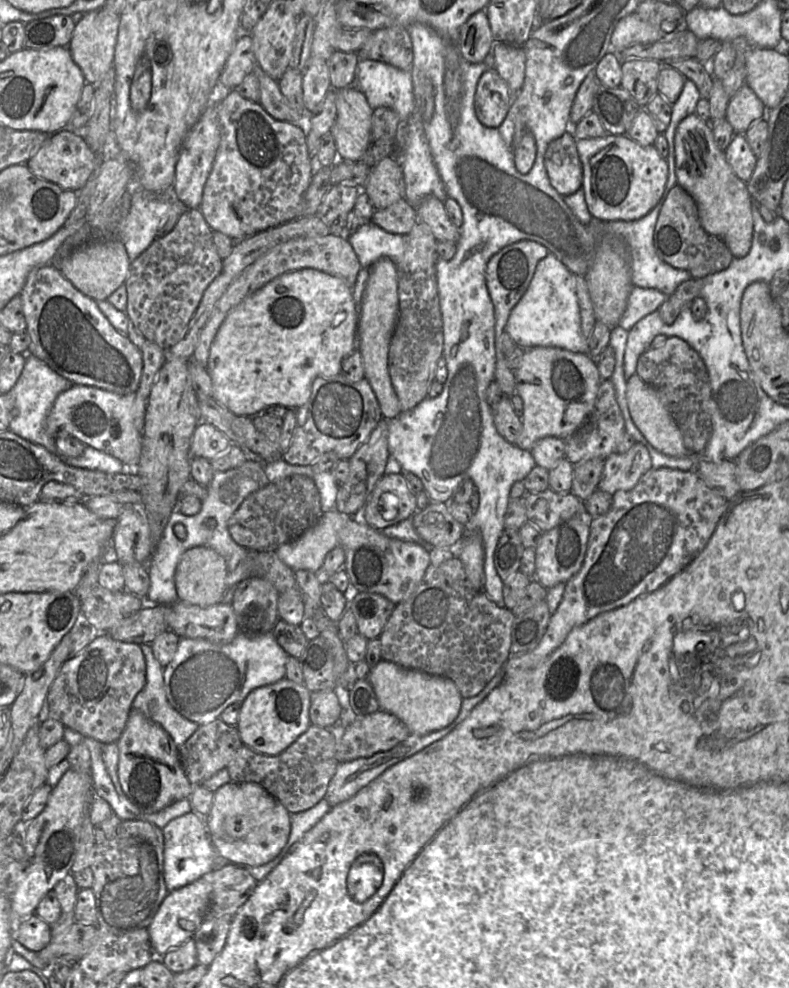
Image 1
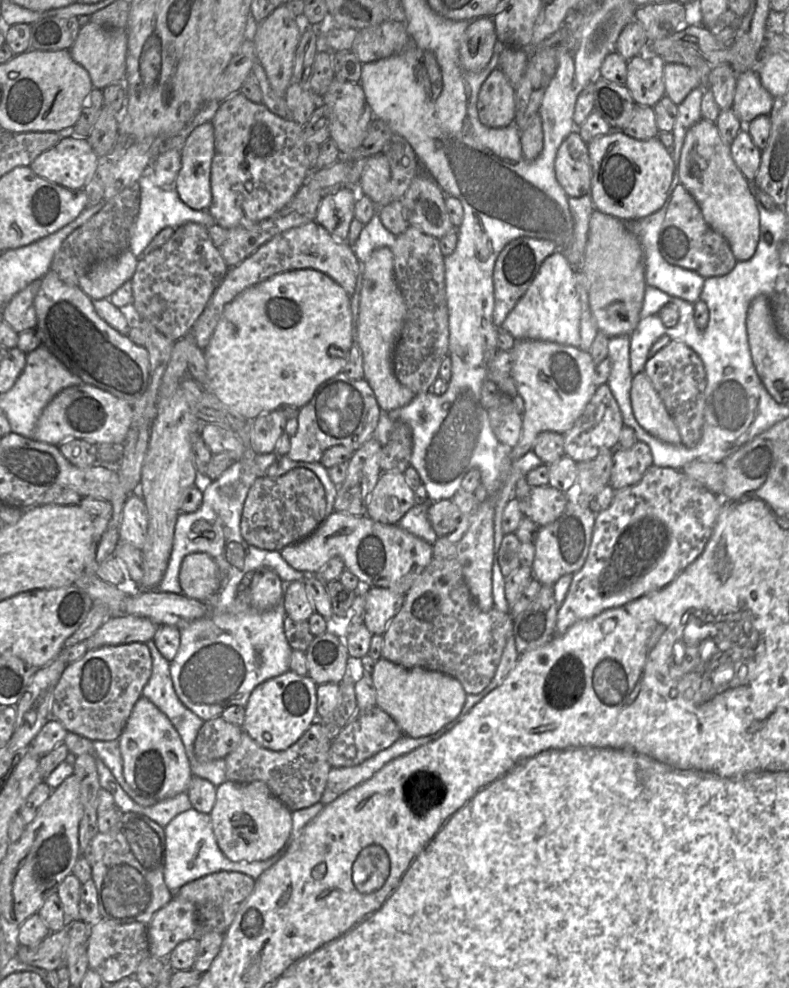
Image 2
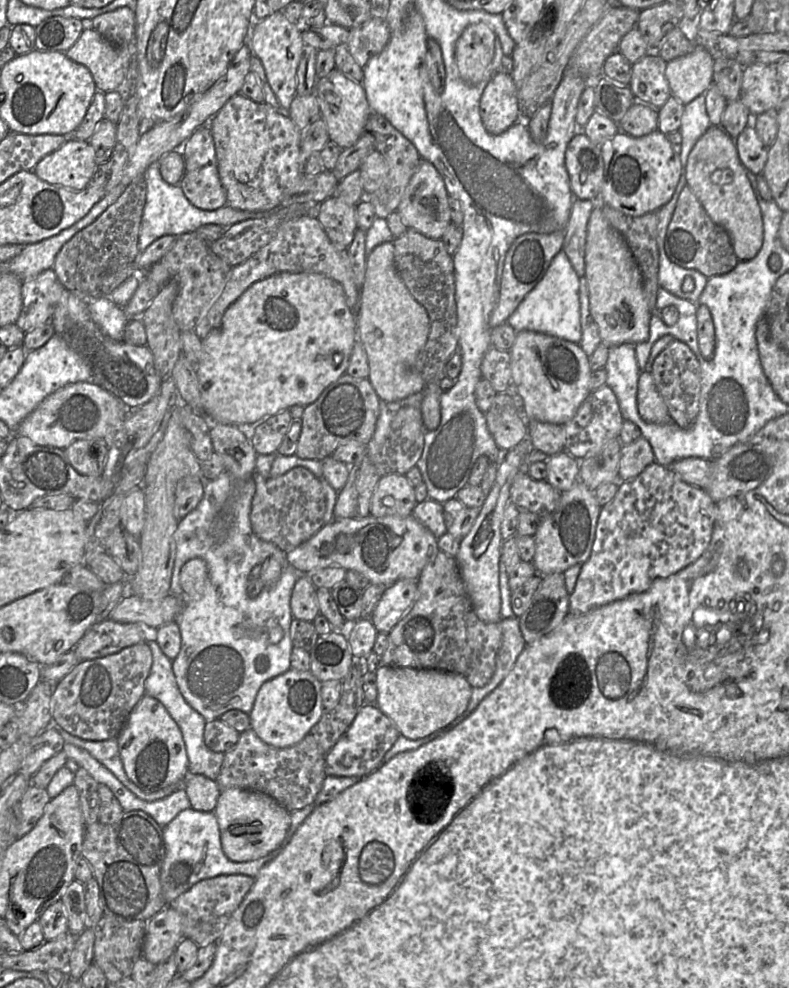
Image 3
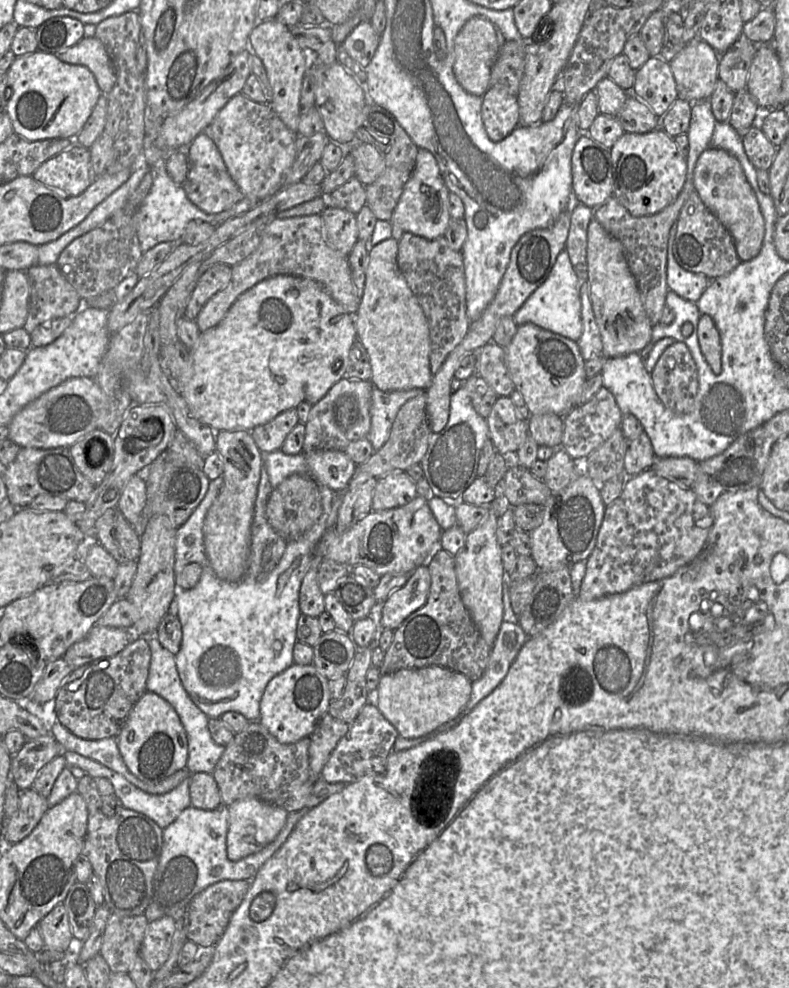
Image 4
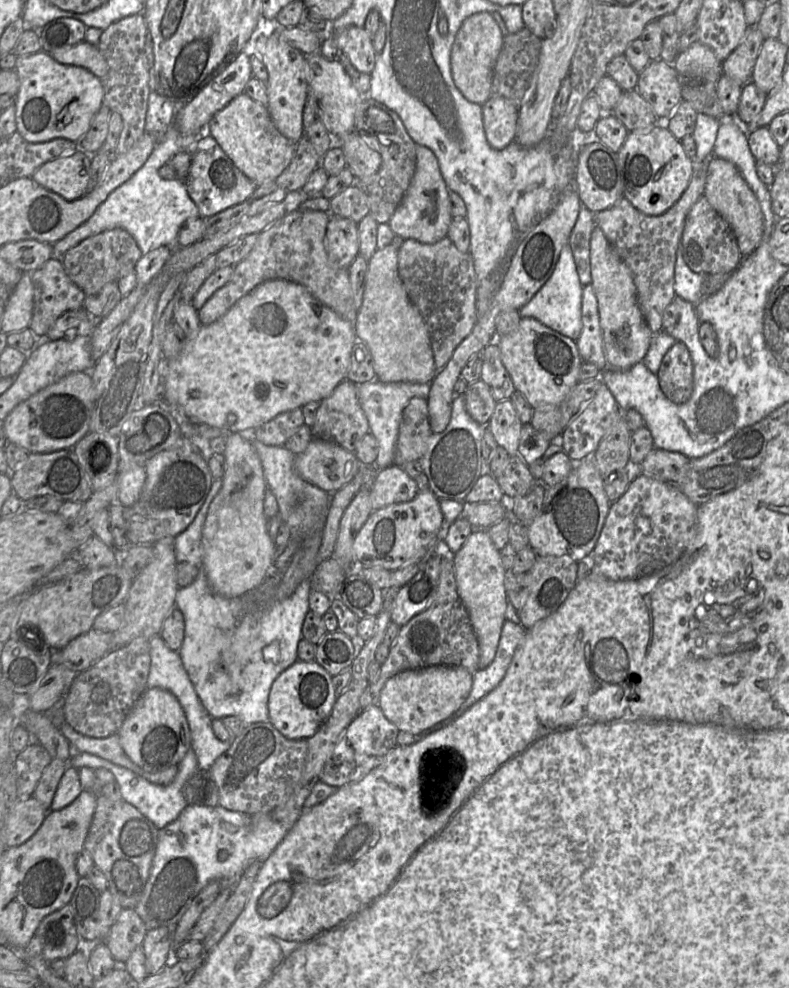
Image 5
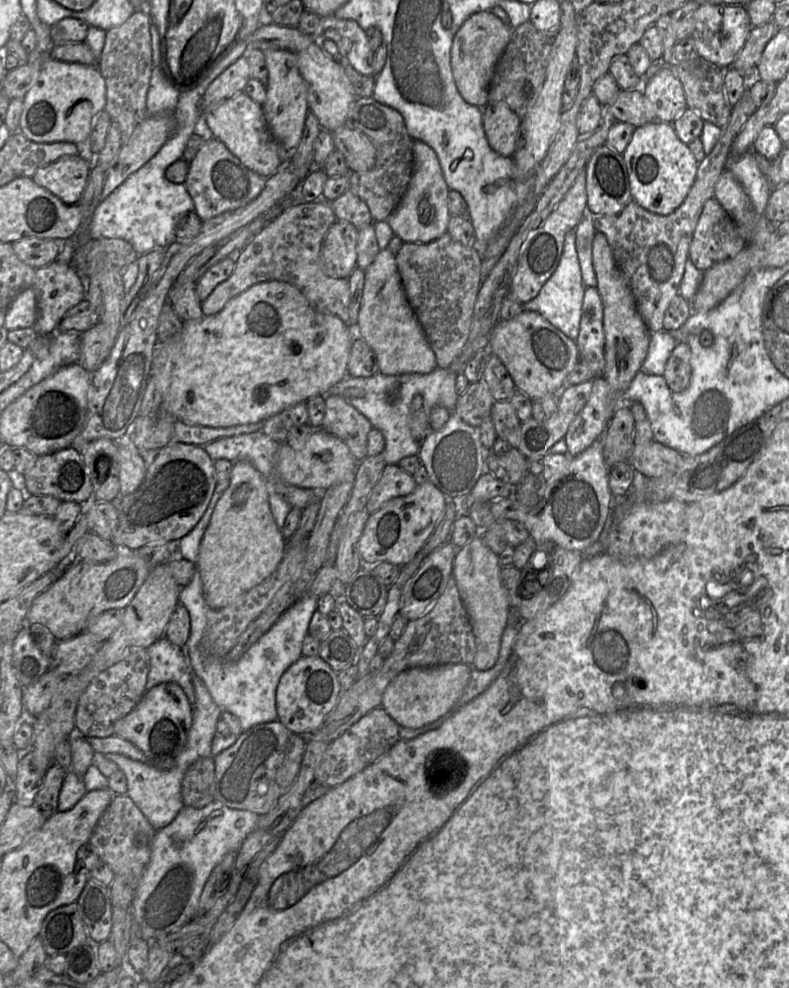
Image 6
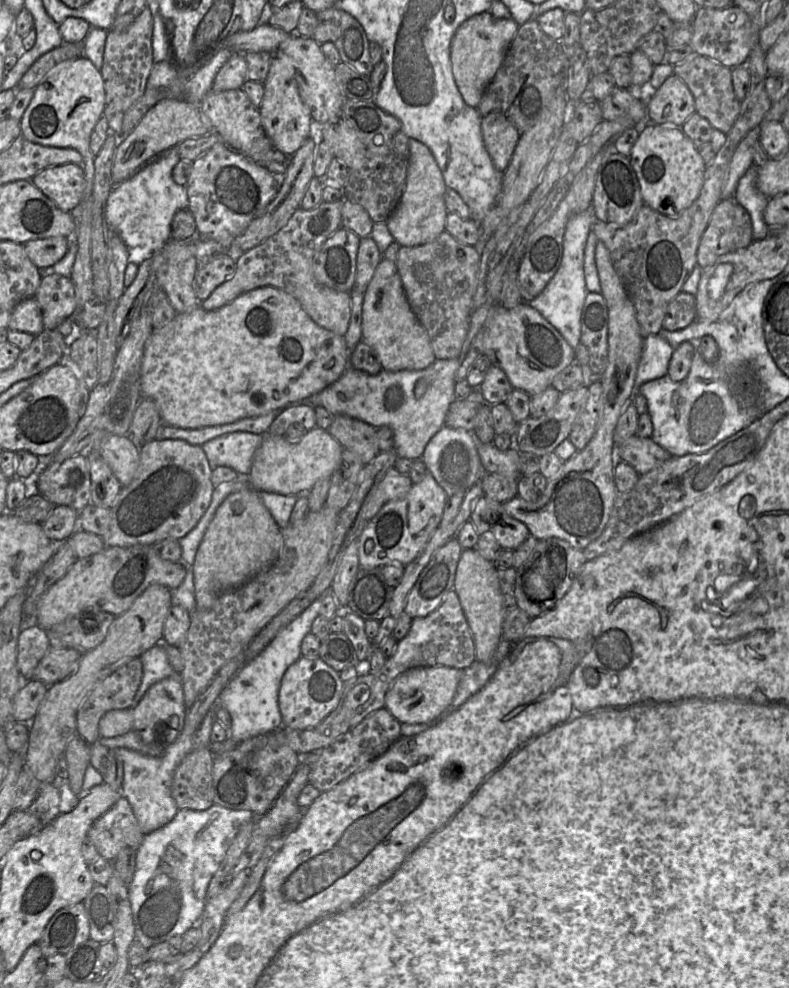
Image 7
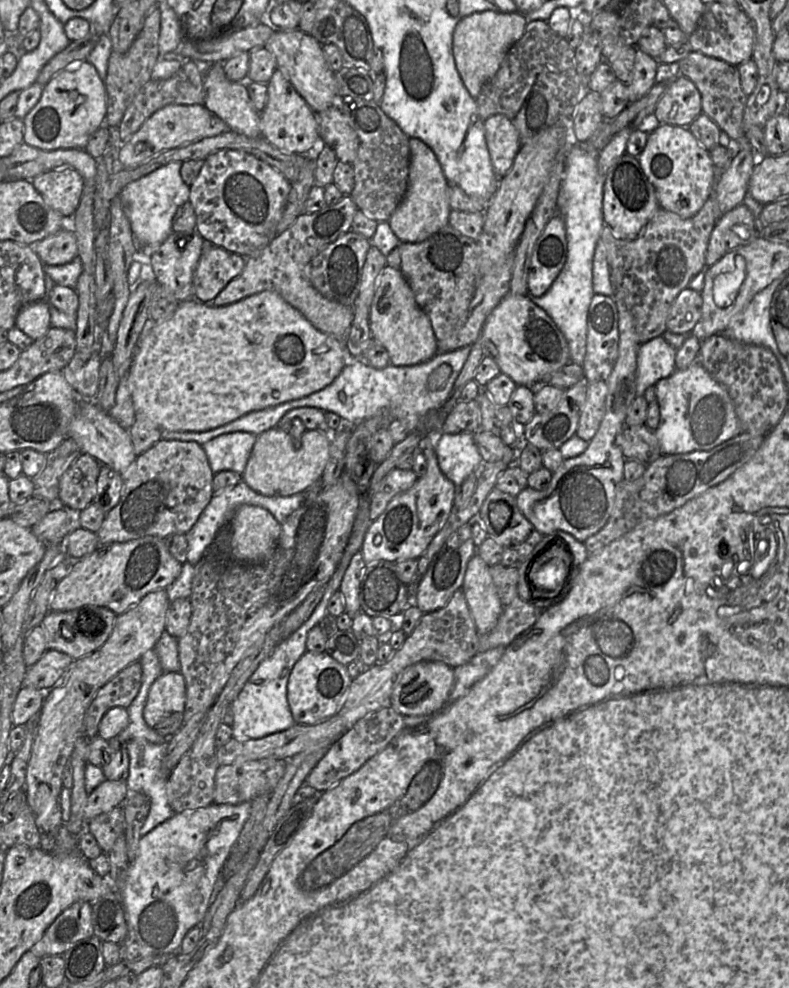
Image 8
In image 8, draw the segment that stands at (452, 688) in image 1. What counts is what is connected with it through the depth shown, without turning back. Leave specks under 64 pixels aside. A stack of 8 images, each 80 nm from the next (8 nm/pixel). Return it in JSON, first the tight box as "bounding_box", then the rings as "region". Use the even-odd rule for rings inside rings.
{"bounding_box":[390,661,454,716],"region":[[[422,661],[406,668],[396,681],[390,707],[402,716],[432,715],[441,709],[454,684],[454,669],[441,662]]]}

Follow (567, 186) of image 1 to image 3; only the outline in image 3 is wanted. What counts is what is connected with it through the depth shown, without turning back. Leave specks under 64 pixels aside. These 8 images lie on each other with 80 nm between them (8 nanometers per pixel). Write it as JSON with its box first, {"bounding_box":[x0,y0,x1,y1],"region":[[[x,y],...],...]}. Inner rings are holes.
{"bounding_box":[565,133,604,200],"region":[[[584,133],[576,134],[567,146],[565,166],[575,198],[599,200],[604,181],[600,145],[592,143]]]}

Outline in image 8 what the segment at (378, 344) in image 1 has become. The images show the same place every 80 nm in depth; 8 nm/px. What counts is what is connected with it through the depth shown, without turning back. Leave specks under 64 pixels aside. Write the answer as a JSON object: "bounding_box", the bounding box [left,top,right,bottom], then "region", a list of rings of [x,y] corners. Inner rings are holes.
{"bounding_box":[369,265,438,365],"region":[[[386,265],[381,270],[370,306],[369,327],[372,339],[378,341],[388,351],[391,365],[421,364],[438,353],[431,321],[416,303],[414,294],[400,269]]]}

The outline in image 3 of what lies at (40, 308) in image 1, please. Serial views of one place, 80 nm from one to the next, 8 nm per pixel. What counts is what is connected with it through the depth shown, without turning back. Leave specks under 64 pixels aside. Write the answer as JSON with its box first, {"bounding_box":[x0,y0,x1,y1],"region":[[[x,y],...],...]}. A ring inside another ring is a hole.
{"bounding_box":[51,292,162,410],"region":[[[65,292],[56,305],[51,323],[60,336],[90,367],[91,381],[118,398],[128,410],[150,401],[160,390],[162,378],[154,367],[151,351],[144,346],[128,344],[106,336],[92,320],[88,297]]]}

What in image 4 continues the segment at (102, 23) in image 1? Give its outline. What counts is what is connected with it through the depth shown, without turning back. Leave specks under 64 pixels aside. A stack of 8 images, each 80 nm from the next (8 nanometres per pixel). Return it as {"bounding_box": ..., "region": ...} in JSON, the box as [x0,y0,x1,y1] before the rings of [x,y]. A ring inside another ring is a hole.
{"bounding_box":[56,36,117,94],"region":[[[96,36],[83,37],[77,44],[56,55],[63,62],[87,67],[102,94],[108,94],[114,87],[117,77],[113,62]]]}

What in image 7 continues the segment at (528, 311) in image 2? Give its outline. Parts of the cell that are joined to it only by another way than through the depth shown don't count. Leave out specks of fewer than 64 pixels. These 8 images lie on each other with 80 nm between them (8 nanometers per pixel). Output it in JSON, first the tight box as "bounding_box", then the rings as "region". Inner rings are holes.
{"bounding_box":[526,207,598,349],"region":[[[592,207],[569,219],[563,238],[562,259],[557,272],[536,298],[526,302],[556,328],[573,349],[580,341],[581,314],[588,293],[584,275],[584,250],[596,220],[598,219],[595,218]]]}

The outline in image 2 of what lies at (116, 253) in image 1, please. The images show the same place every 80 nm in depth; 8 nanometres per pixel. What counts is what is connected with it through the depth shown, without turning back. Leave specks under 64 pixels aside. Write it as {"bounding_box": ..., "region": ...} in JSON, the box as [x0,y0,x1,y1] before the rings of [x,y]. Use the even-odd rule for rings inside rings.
{"bounding_box":[78,249,138,300],"region":[[[128,249],[114,258],[97,262],[79,279],[78,287],[92,300],[109,298],[132,278],[138,261]]]}

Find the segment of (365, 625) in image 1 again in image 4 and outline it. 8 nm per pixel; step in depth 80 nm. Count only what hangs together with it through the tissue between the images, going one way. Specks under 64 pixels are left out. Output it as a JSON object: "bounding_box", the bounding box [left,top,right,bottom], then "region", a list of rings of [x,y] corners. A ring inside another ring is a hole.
{"bounding_box":[380,564,431,630],"region":[[[427,564],[417,567],[404,586],[398,588],[383,602],[380,625],[383,629],[396,630],[413,612],[427,601],[431,576]]]}

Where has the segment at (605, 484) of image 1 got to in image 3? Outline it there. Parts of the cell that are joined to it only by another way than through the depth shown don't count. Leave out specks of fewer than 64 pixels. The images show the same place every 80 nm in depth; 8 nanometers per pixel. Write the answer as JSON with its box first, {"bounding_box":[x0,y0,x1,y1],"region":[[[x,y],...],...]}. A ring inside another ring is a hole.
{"bounding_box":[618,436,655,482],"region":[[[641,436],[632,443],[622,446],[618,479],[620,482],[634,479],[653,462],[655,462],[653,449],[650,443]]]}

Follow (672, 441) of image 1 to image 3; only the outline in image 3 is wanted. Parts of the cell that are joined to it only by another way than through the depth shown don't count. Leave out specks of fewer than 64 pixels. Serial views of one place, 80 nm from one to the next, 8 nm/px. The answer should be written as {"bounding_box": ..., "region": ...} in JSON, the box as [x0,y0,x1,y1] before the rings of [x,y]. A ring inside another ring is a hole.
{"bounding_box":[637,371,673,424],"region":[[[641,371],[638,379],[637,409],[641,418],[649,423],[668,424],[673,422],[660,396],[652,374]]]}

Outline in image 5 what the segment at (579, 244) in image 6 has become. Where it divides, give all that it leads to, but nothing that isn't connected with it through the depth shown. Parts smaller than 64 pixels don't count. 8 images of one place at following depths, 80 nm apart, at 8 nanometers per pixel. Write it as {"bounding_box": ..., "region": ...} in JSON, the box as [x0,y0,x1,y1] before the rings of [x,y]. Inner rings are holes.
{"bounding_box":[568,206,594,286],"region":[[[582,206],[568,241],[582,286],[591,284],[592,280],[590,238],[594,227],[594,213]]]}

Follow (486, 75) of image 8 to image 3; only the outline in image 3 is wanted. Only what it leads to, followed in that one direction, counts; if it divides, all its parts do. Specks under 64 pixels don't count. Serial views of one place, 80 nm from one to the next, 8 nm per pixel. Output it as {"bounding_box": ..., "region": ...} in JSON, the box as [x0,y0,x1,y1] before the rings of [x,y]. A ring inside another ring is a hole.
{"bounding_box":[455,22,496,85],"region":[[[484,22],[467,26],[456,42],[455,57],[461,78],[471,85],[482,81],[495,54],[496,34]]]}

